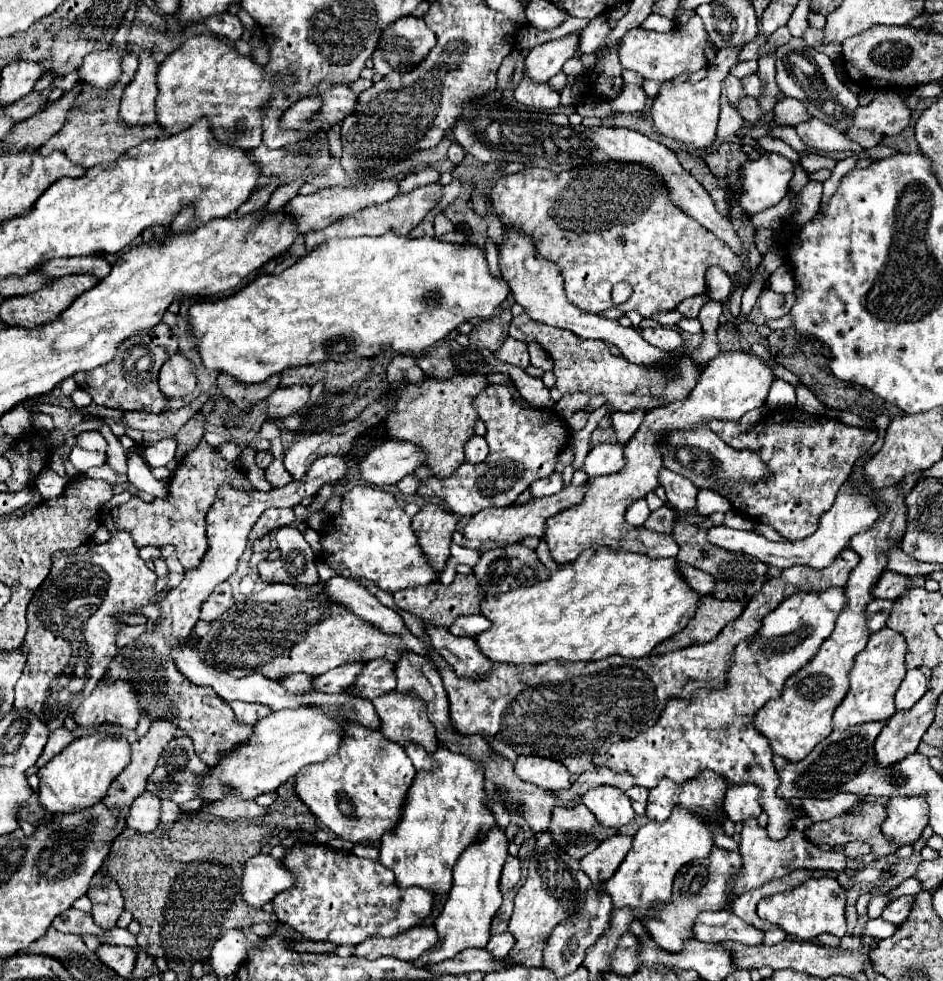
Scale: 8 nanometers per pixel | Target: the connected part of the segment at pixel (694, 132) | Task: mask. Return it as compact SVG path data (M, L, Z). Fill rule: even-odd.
M721 49L717 51L717 59L715 63L711 63L707 67L707 75L691 85L691 83L681 83L681 85L669 85L663 83L659 95L653 101L651 107L651 117L655 123L655 129L669 137L669 139L677 139L683 141L687 147L693 149L711 149L715 143L715 129L717 129L717 121L719 121L719 95L721 95L721 81L725 79L725 75L729 73L729 69L737 63L737 55L741 49Z

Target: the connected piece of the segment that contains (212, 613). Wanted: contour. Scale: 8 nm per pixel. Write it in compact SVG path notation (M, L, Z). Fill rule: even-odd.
M225 581L213 589L213 593L201 605L201 619L215 621L233 605L231 585Z

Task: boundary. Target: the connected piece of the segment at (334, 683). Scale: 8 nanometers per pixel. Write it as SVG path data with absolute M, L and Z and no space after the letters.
M341 665L339 669L331 669L319 677L313 677L313 689L323 693L341 693L355 681L361 669L363 665Z

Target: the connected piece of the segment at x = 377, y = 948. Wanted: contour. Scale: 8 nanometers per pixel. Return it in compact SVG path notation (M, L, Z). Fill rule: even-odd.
M413 927L397 937L371 937L363 943L359 943L353 949L355 957L365 959L379 959L379 957L395 957L401 961L413 961L423 951L431 949L437 943L437 933L433 927Z

